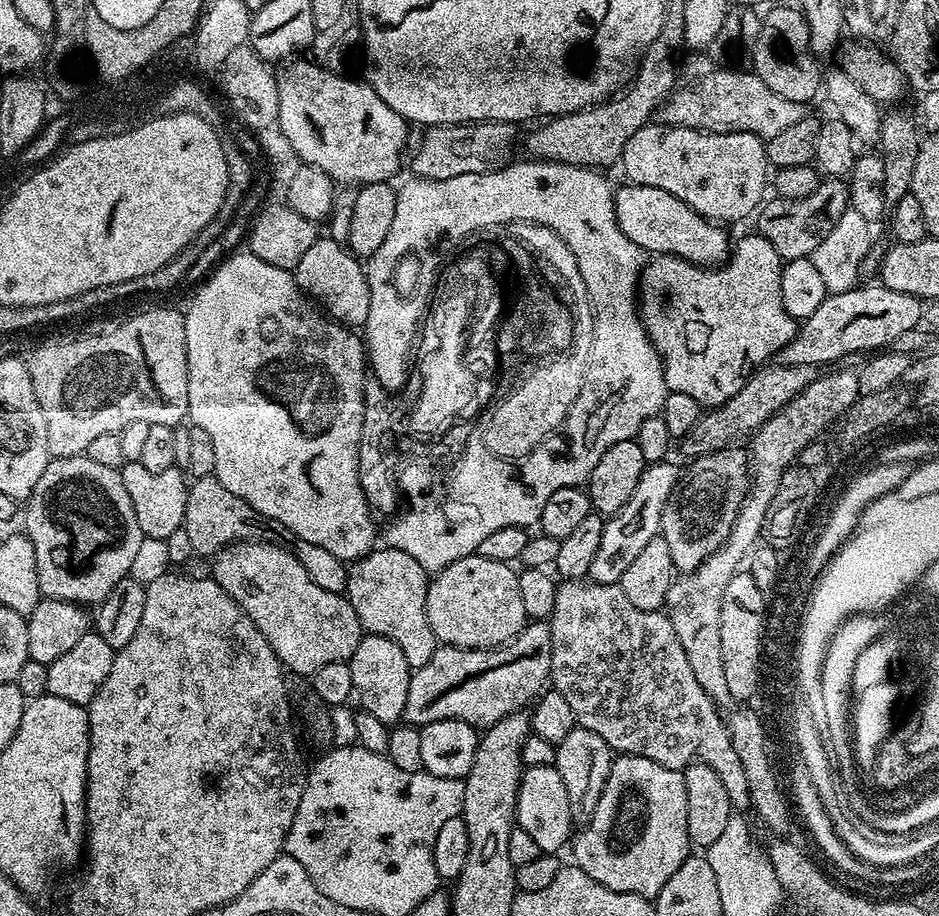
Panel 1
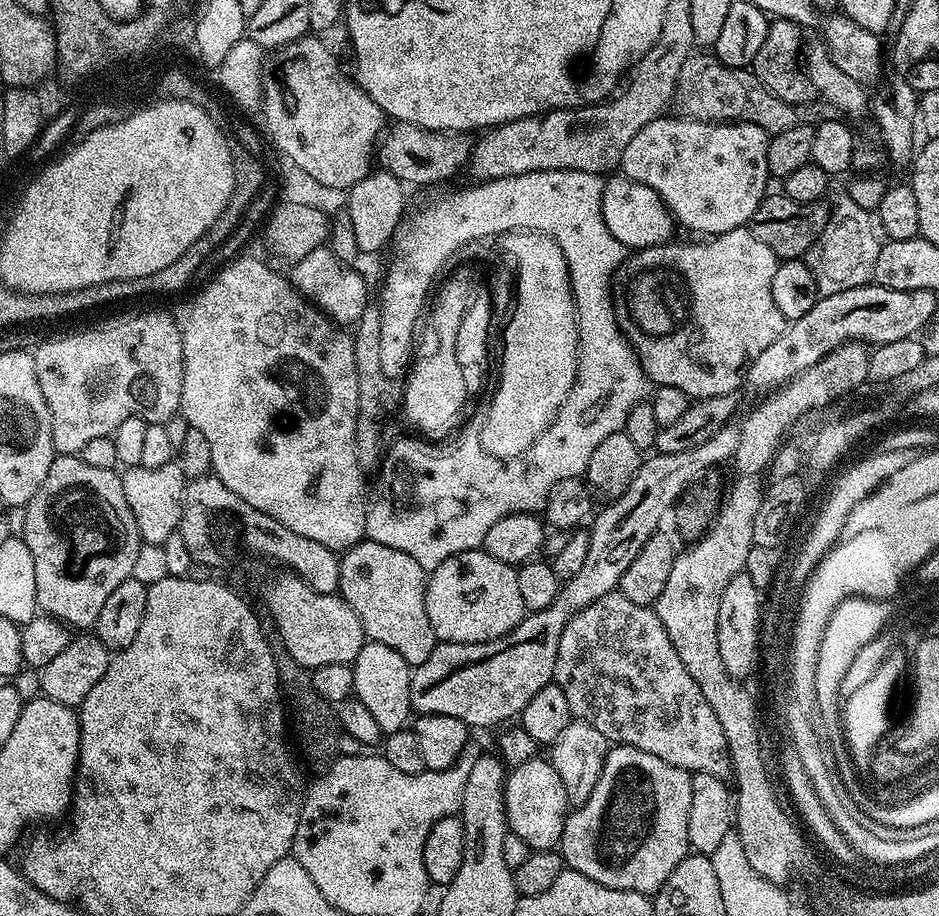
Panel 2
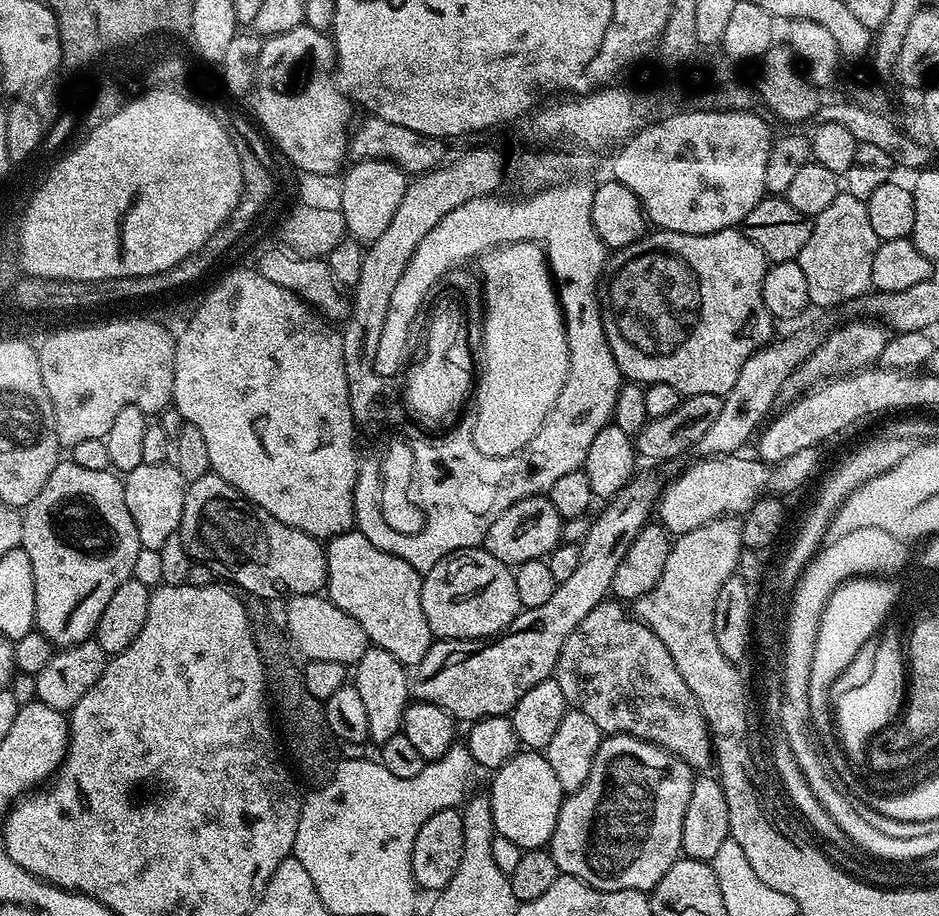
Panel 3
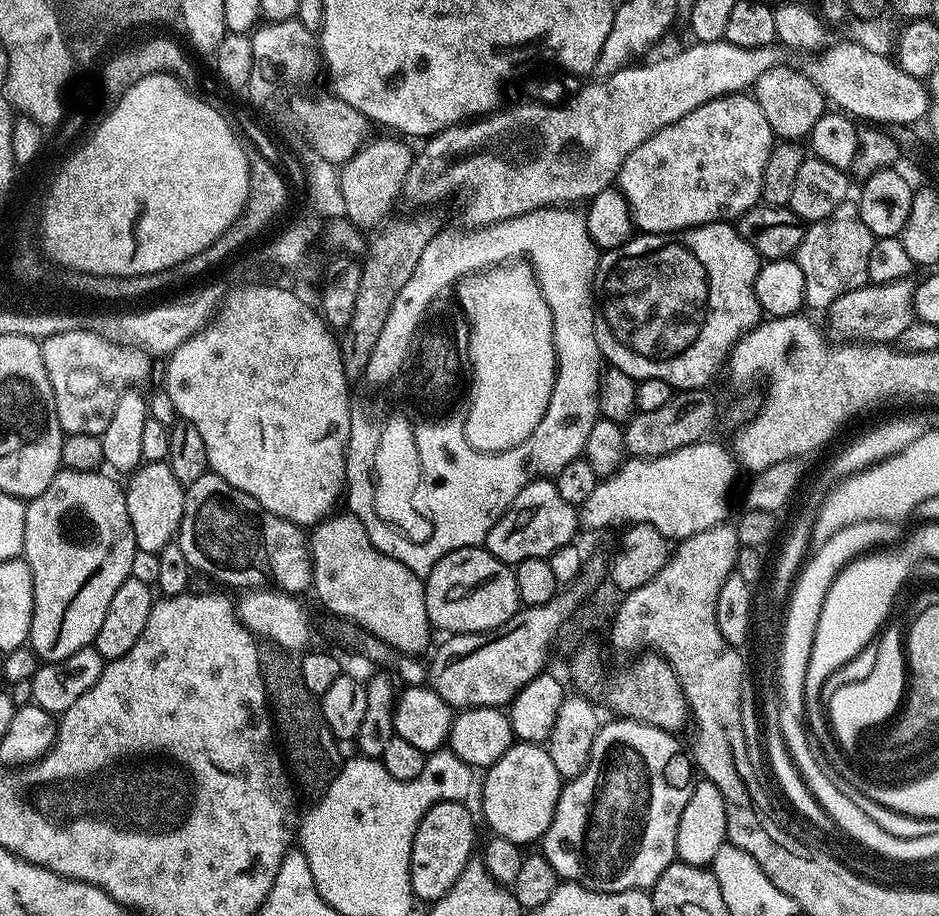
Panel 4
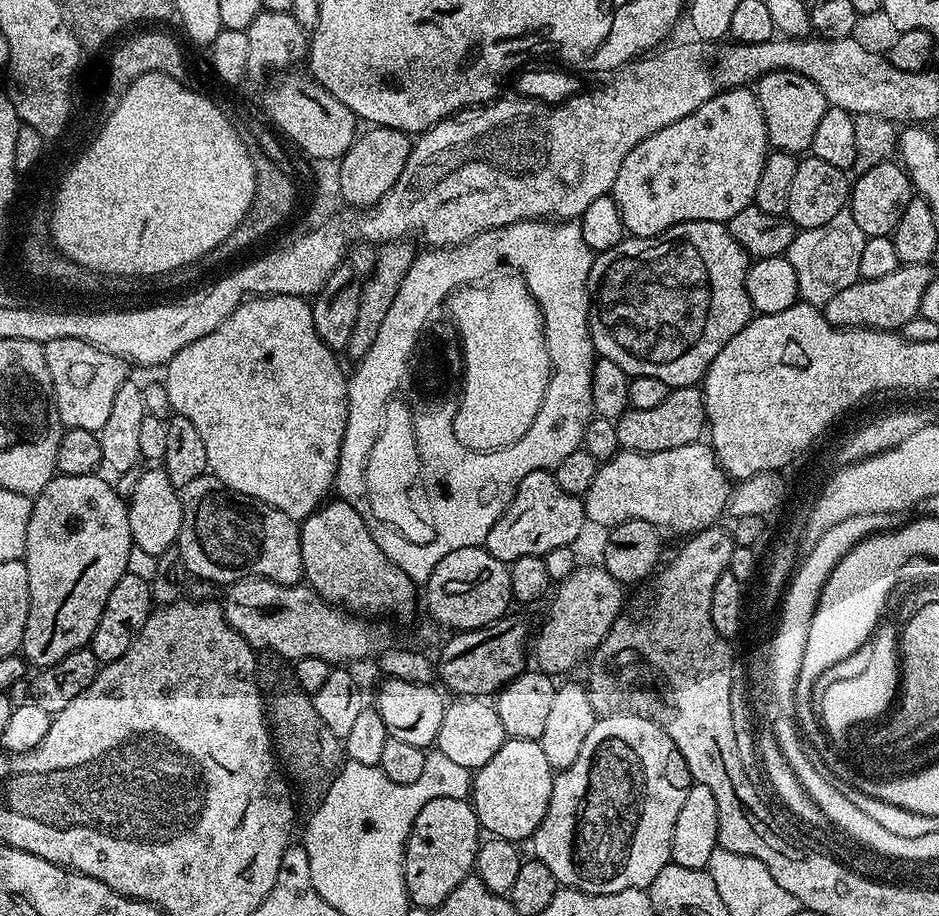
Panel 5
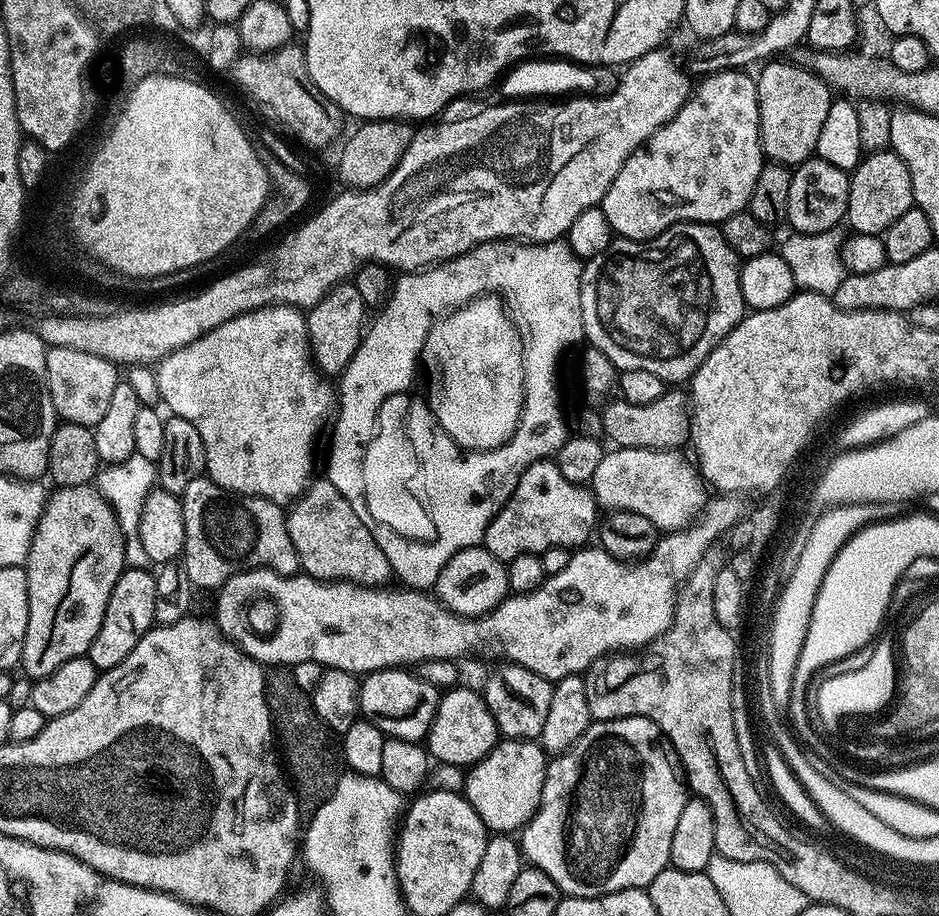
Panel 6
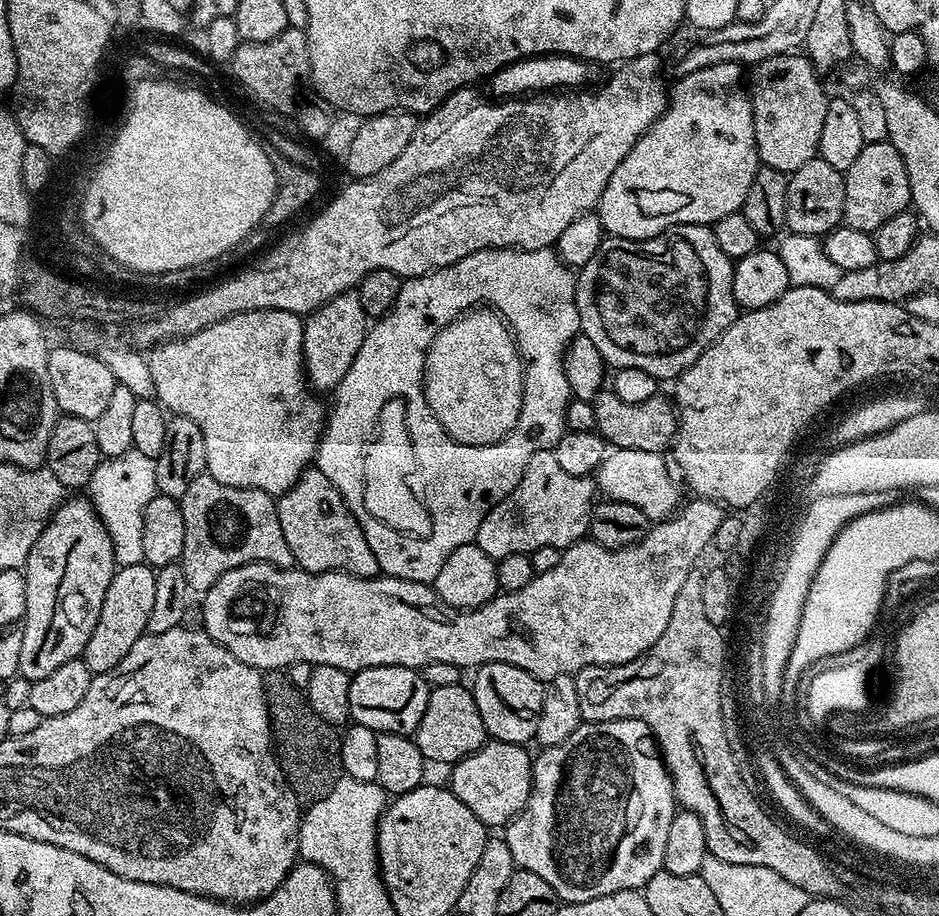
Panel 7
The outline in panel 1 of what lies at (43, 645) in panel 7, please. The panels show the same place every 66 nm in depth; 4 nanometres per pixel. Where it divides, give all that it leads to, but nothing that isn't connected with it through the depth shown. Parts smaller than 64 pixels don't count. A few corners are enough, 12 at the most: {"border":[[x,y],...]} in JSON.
{"border":[[49,459],[22,512],[40,595],[100,605],[146,542],[119,471]]}

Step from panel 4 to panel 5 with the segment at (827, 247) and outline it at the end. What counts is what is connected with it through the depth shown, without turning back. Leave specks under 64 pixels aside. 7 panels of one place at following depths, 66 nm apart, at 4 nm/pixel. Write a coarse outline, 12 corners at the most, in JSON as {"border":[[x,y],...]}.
{"border":[[851,210],[797,231],[786,255],[799,299],[823,306],[861,279]]}

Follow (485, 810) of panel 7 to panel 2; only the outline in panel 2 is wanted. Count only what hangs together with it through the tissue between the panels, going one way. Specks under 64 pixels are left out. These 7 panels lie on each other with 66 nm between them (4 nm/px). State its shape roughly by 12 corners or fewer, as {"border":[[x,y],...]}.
{"border":[[548,758],[507,773],[508,830],[559,845],[570,805]]}

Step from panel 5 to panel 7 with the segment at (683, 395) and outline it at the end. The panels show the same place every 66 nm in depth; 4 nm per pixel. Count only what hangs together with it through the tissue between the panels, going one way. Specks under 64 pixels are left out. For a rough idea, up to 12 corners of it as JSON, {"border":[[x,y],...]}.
{"border":[[597,393],[595,431],[613,449],[663,453],[678,412],[658,394]]}

